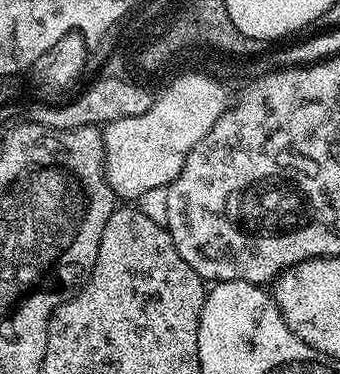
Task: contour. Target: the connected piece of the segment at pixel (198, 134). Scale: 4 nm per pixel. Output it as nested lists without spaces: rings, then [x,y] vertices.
[[[189,72],[189,82],[175,84],[175,92],[160,91],[154,97],[151,107],[145,110],[145,114],[121,118],[102,129],[103,149],[107,152],[107,181],[120,201],[138,201],[145,190],[166,188],[173,183],[177,174],[181,174],[181,166],[185,166],[185,158],[189,158],[193,146],[197,146],[197,142],[201,142],[201,138],[205,138],[205,134],[213,130],[213,122],[217,122],[217,118],[221,118],[221,114],[229,106],[226,86],[218,84],[211,76],[202,76],[200,72]]]

